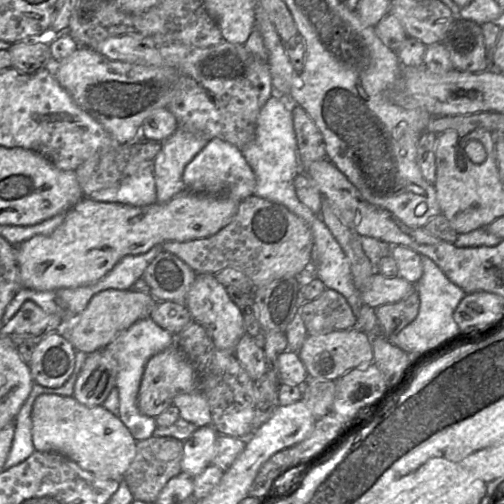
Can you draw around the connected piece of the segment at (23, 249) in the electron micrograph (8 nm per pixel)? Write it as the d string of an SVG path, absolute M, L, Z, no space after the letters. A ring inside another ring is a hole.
M184 191L166 203L136 207L119 203L95 202L83 198L69 209L63 222L50 235L36 235L16 247L22 287L37 291L76 288L91 285L103 278L123 257L140 255L167 241L191 241L215 235L236 215L240 201L227 196Z

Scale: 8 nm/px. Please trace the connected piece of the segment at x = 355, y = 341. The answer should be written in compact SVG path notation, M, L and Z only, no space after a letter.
M358 327L327 334L308 334L297 352L309 378L335 381L350 370L373 362L371 336Z

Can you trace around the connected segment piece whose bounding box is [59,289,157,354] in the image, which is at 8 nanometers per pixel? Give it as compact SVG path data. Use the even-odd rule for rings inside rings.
M107 289L97 293L86 308L75 316L67 317L59 333L67 339L76 351L86 354L103 349L118 334L140 319L150 317L157 300L149 293L133 290Z

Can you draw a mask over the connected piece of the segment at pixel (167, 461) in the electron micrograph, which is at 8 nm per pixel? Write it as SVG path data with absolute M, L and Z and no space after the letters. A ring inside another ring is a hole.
M152 436L137 442L135 457L123 476L134 500L155 503L167 482L182 472L183 447L184 441L173 437Z

